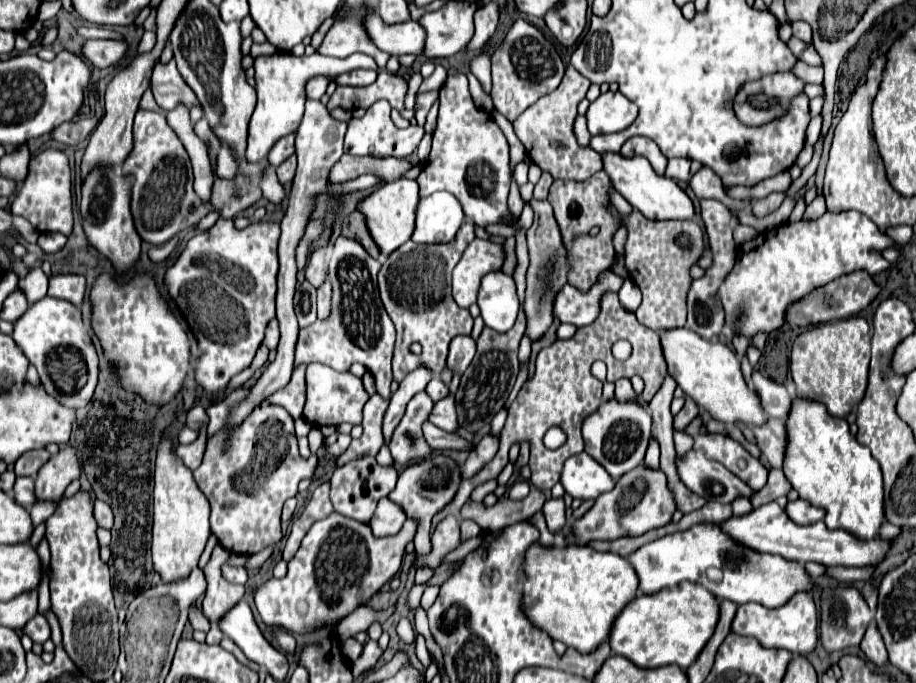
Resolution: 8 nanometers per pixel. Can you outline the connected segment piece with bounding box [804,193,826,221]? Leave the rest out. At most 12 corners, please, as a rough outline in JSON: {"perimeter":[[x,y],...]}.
{"perimeter":[[822,193],[806,207],[804,219],[818,219],[826,213]]}

